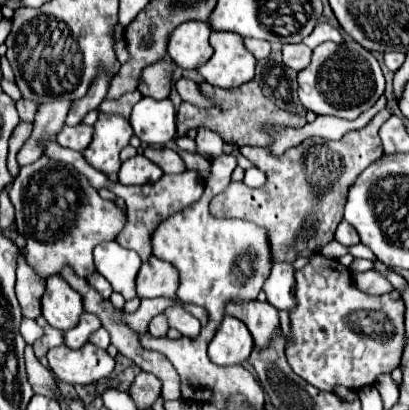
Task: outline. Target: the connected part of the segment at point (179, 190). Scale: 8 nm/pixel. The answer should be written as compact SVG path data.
M39 141L41 149L43 149L43 155L47 155L49 159L55 159L55 161L63 161L63 163L69 163L73 165L81 175L85 175L89 179L89 183L95 187L95 189L109 189L111 193L115 193L117 197L121 197L127 205L127 223L125 227L119 231L117 235L117 243L125 249L133 249L137 251L137 255L141 257L141 261L149 259L153 249L151 249L151 237L157 229L157 225L187 209L189 205L193 205L195 201L199 201L199 197L203 195L203 189L205 189L205 181L201 179L199 171L195 169L187 169L183 173L177 173L177 175L163 175L157 183L147 183L147 185L121 185L119 181L111 181L107 175L101 175L101 171L93 171L93 167L89 167L83 159L83 155L79 151L69 151L65 147L61 147L57 141Z

